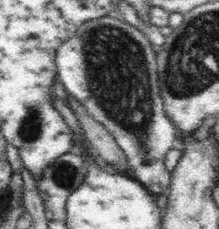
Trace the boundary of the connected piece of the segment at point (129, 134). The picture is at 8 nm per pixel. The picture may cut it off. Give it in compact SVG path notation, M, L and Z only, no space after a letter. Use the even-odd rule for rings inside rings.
M104 16L82 24L74 36L65 40L57 48L55 63L58 67L59 82L64 85L69 94L80 101L92 118L106 127L126 154L127 163L131 168L130 178L138 178L138 181L154 194L164 194L168 192L168 186L172 186L172 178L164 166L164 156L168 148L178 146L176 134L180 131L168 122L166 111L163 110L157 60L152 45L140 29L120 18Z

